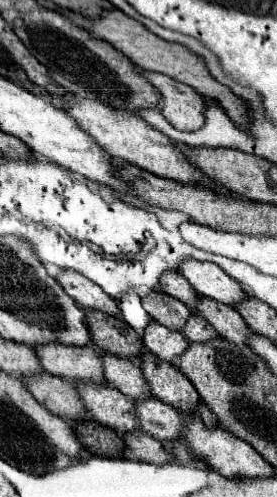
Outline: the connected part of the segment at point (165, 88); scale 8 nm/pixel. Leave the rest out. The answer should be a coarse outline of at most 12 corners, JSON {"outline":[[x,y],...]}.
{"outline":[[141,71],[163,95],[161,113],[179,131],[205,123],[205,99],[189,85]]}

